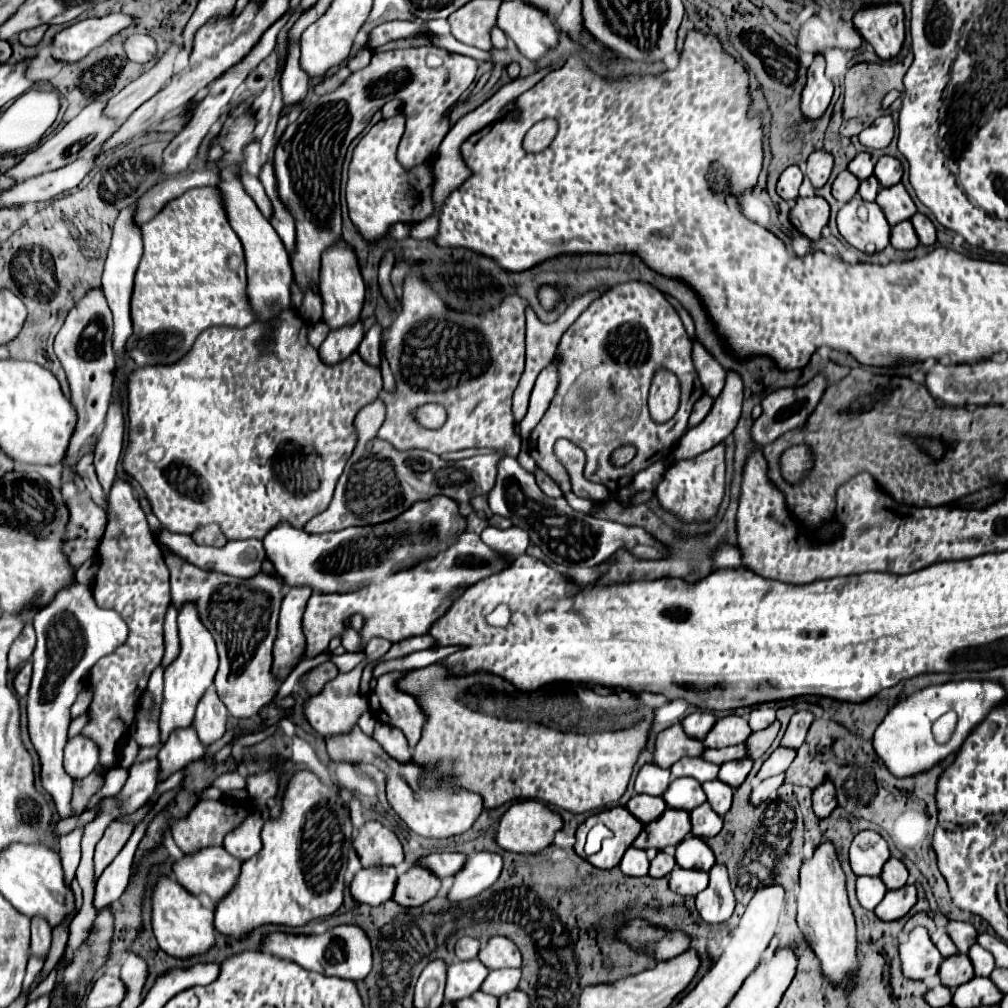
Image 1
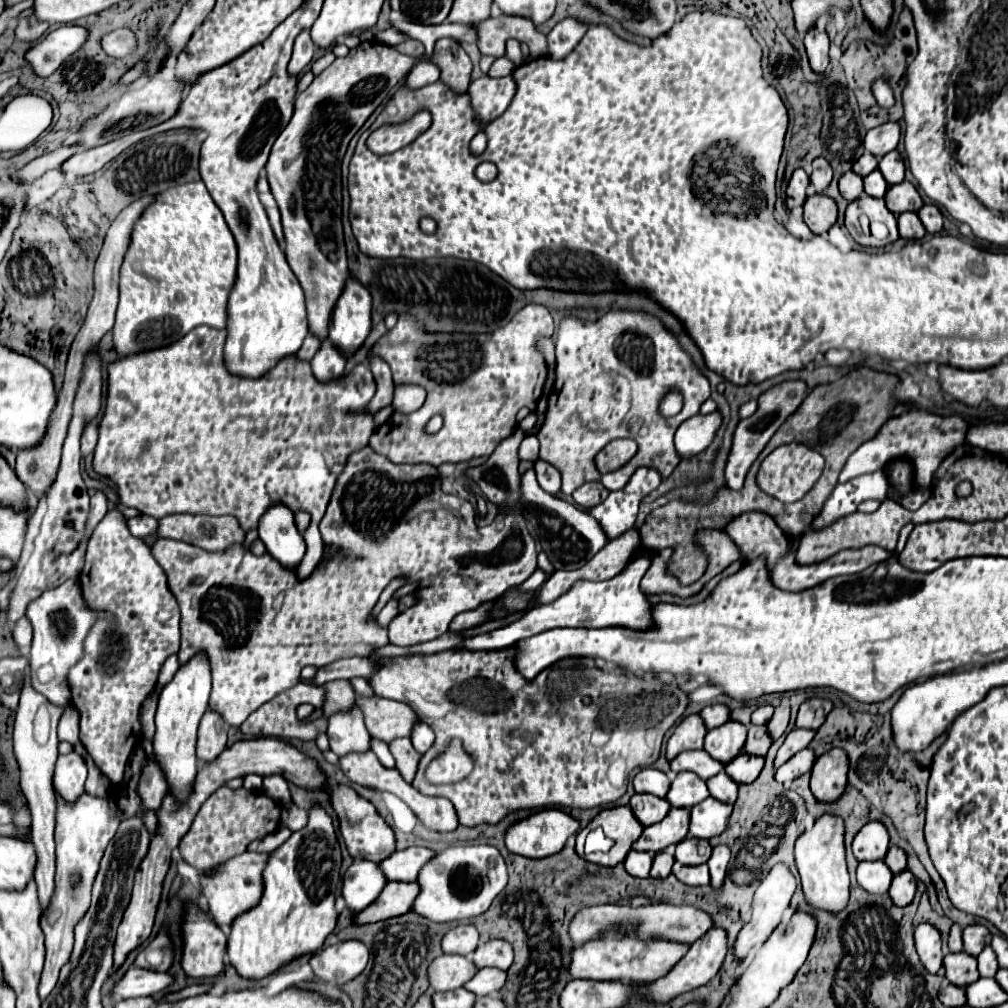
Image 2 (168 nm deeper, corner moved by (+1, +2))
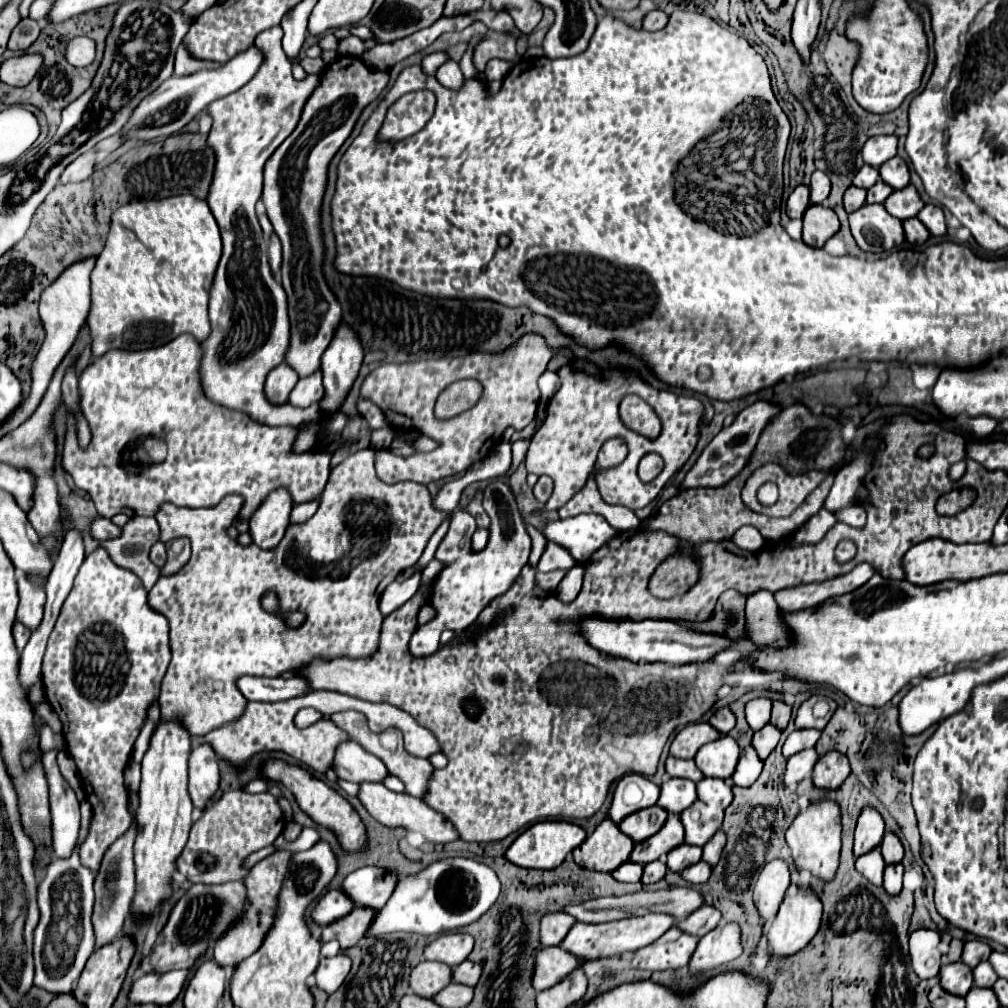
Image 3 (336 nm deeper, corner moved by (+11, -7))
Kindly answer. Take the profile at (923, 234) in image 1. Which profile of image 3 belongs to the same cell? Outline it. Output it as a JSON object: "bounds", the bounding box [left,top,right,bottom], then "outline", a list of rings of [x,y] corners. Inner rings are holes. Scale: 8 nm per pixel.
{"bounds":[918,204,946,236],"outline":[[[926,204],[920,212],[918,212],[918,220],[928,228],[928,232],[932,236],[944,236],[946,234],[946,222],[944,222],[944,212],[942,208],[934,206],[934,204]]]}

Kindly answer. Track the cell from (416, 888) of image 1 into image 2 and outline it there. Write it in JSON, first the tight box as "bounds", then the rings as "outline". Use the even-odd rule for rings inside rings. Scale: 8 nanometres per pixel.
{"bounds":[352,883,418,925],"outline":[[[388,883],[372,905],[362,909],[360,913],[354,913],[352,923],[368,925],[404,915],[406,911],[410,911],[416,897],[418,897],[416,883]]]}

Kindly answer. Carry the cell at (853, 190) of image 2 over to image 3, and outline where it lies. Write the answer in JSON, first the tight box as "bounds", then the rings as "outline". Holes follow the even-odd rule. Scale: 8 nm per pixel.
{"bounds":[844,186,866,214],"outline":[[[850,186],[850,188],[844,192],[844,210],[846,210],[848,214],[854,212],[854,210],[858,210],[864,202],[866,202],[866,190],[864,190],[864,188]]]}

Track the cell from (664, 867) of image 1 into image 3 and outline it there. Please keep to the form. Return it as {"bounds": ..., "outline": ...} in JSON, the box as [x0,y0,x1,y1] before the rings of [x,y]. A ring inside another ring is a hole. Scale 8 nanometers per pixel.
{"bounds":[642,860,666,884],"outline":[[[654,860],[650,864],[644,866],[644,876],[642,876],[642,884],[654,884],[660,882],[666,874],[666,864],[660,860]]]}

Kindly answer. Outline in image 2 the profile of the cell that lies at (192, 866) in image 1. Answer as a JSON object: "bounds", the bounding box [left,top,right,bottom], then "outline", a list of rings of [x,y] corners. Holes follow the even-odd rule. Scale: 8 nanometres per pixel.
{"bounds":[200,851,270,927],"outline":[[[246,851],[216,867],[216,875],[200,879],[202,895],[208,899],[212,919],[218,927],[230,927],[234,923],[234,917],[240,917],[242,911],[254,909],[254,905],[258,905],[258,901],[262,899],[262,867],[266,867],[266,857],[270,857],[270,853]]]}

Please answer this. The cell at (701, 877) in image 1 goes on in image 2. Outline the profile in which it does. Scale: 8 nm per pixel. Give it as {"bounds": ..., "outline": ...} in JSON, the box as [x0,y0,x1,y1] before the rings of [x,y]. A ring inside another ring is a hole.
{"bounds":[676,865,710,885],"outline":[[[696,865],[696,867],[682,867],[676,877],[686,883],[686,885],[708,885],[710,883],[710,873],[708,873],[708,865]]]}

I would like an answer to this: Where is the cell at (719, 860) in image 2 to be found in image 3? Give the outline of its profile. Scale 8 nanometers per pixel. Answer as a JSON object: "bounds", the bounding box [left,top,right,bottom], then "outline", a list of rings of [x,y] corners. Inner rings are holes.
{"bounds":[702,830,726,866],"outline":[[[718,830],[716,832],[716,838],[712,838],[712,842],[708,842],[708,846],[704,846],[704,854],[702,854],[702,860],[708,862],[710,866],[716,866],[718,860],[720,860],[720,854],[722,854],[722,848],[726,844],[726,838],[724,838],[724,832]]]}

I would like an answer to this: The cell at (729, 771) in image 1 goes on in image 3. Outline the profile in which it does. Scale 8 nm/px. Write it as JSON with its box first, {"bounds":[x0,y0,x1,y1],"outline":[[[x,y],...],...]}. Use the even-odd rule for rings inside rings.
{"bounds":[732,746,762,788],"outline":[[[748,746],[744,756],[740,756],[740,762],[732,774],[732,782],[734,782],[734,786],[748,788],[758,780],[760,772],[762,772],[762,760],[756,756],[752,746]]]}

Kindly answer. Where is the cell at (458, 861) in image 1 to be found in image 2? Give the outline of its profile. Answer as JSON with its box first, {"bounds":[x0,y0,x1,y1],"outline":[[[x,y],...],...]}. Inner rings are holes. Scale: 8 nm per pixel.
{"bounds":[378,847,434,883],"outline":[[[408,847],[404,851],[394,851],[390,857],[378,863],[386,881],[412,883],[418,877],[418,871],[426,861],[434,857],[432,849],[426,847]]]}

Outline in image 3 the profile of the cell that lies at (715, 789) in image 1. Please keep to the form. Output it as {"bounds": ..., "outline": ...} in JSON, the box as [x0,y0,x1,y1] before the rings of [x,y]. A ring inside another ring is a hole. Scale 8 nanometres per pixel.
{"bounds":[698,778,732,808],"outline":[[[704,778],[698,784],[698,800],[726,808],[732,802],[732,788],[720,778]]]}

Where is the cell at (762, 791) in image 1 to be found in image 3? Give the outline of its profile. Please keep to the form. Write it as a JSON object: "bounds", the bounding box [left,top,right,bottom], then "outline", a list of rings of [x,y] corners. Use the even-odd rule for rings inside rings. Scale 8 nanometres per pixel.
{"bounds":[784,748,818,788],"outline":[[[808,748],[790,756],[786,764],[786,772],[784,772],[784,784],[788,788],[794,788],[802,778],[806,778],[812,772],[816,760],[818,760],[818,754],[814,748]]]}

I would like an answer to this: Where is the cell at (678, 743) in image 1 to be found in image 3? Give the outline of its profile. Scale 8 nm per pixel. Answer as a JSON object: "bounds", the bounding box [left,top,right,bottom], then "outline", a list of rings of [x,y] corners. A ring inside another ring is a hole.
{"bounds":[670,722,720,758],"outline":[[[694,722],[688,724],[684,730],[680,730],[670,746],[670,756],[674,758],[694,758],[694,754],[700,750],[700,746],[720,738],[720,732],[716,732],[706,722]]]}

